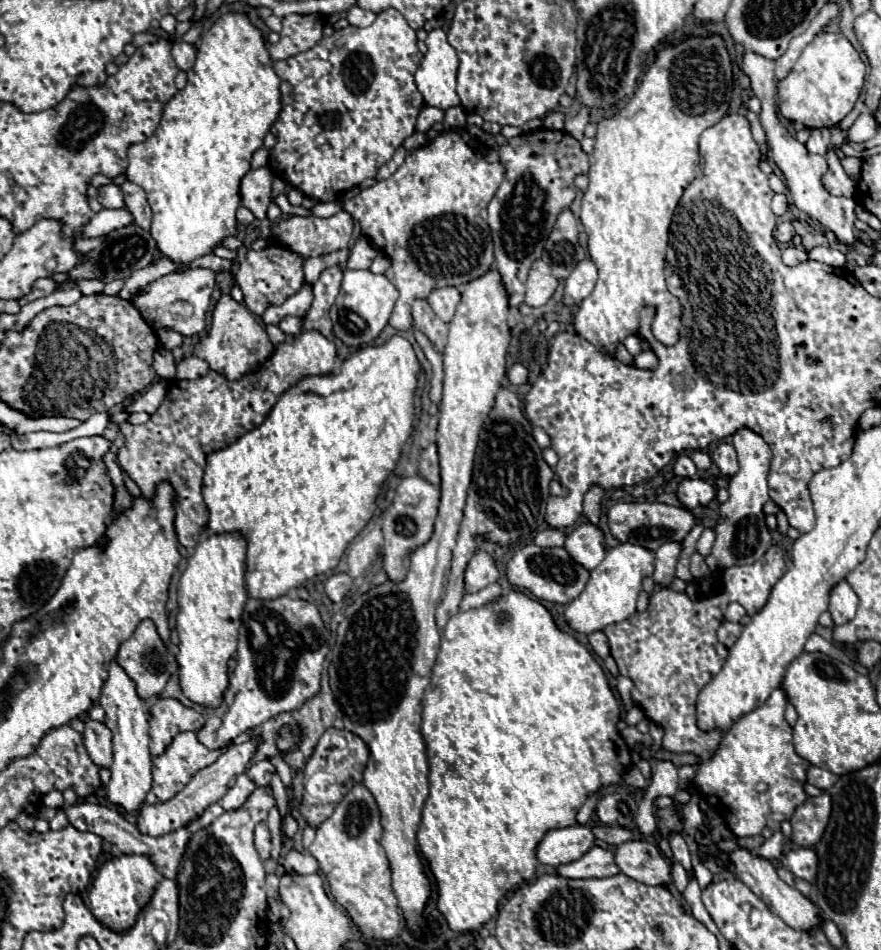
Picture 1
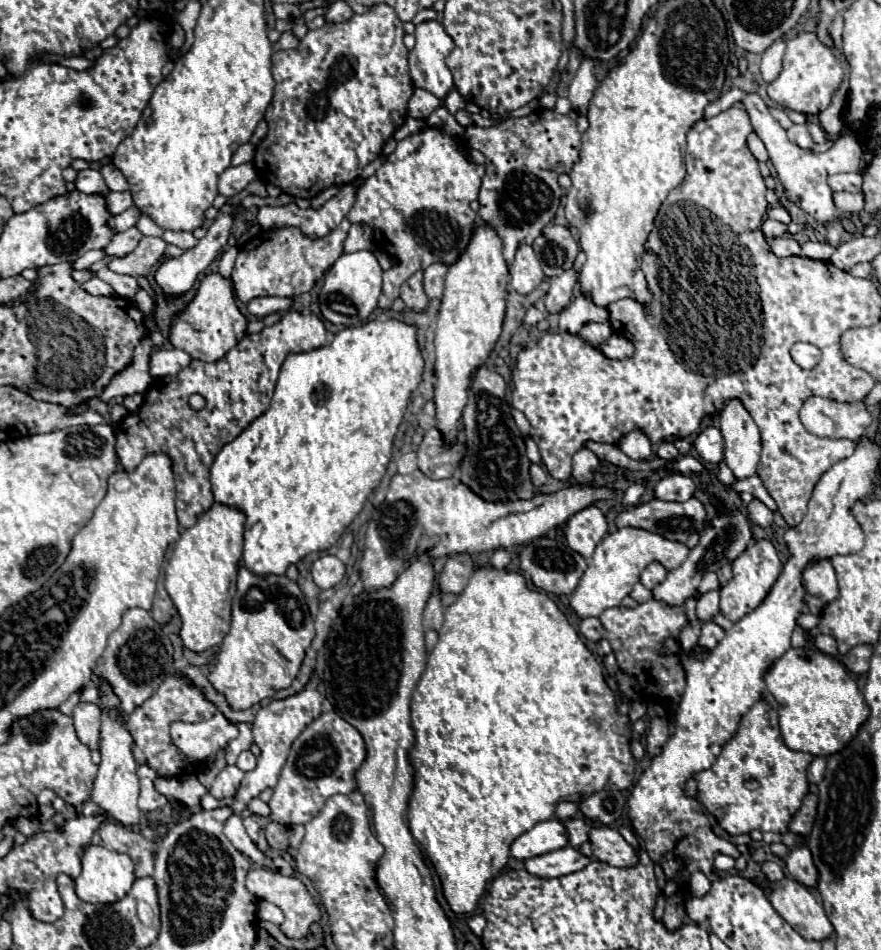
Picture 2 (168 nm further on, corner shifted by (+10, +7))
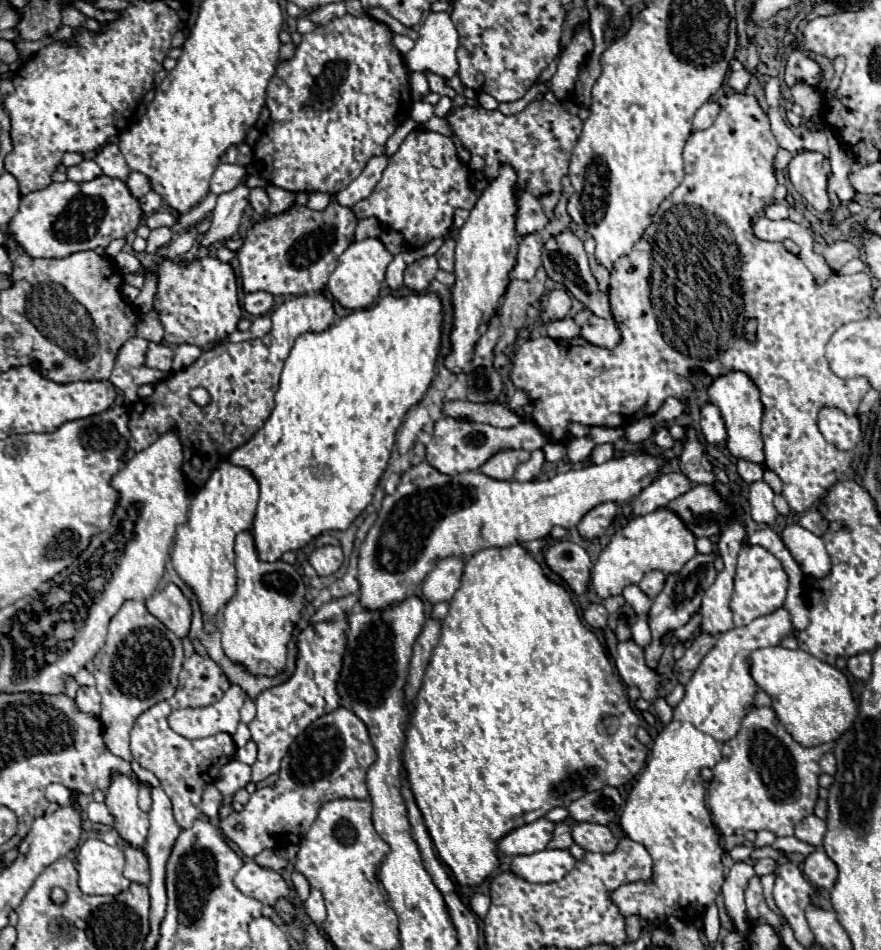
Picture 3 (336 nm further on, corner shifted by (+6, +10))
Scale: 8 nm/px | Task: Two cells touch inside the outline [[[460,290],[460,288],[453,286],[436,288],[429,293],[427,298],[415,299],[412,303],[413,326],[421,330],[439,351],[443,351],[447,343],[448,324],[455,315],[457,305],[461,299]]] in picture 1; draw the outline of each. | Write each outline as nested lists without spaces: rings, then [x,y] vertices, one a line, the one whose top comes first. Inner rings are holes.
[[[453,286],[436,288],[426,298],[435,315],[446,324],[449,324],[453,315],[455,315],[461,299],[460,290],[460,288]]]
[[[426,298],[413,301],[412,318],[413,326],[421,330],[436,349],[443,351],[448,339],[448,324],[435,315]]]

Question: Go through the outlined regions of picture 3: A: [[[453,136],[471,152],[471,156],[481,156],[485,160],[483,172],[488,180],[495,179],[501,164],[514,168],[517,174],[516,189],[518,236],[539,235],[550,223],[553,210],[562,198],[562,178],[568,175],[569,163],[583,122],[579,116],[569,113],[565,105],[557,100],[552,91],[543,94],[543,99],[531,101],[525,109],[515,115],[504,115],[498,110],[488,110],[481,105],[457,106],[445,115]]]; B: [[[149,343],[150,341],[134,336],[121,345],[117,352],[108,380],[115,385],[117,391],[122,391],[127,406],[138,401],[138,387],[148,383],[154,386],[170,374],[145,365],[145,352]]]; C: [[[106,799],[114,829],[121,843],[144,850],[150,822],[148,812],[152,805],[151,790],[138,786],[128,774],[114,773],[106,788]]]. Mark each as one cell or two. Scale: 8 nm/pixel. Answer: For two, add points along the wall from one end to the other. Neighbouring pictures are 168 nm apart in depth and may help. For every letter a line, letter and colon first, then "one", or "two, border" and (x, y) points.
A: one
B: one
C: two, border (140, 786), (137, 789), (137, 803), (142, 810), (147, 812)

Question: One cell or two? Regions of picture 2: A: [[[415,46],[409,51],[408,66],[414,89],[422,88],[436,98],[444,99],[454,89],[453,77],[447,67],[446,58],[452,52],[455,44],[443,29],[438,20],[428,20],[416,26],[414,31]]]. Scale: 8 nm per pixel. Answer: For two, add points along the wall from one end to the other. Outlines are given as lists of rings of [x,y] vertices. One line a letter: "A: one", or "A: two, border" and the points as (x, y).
A: one

